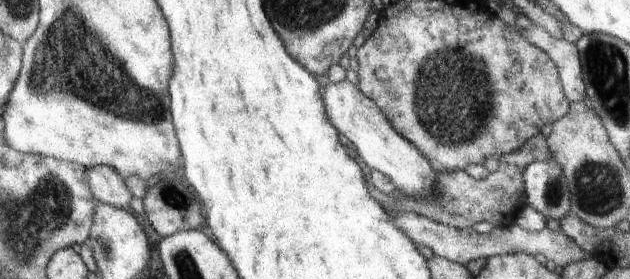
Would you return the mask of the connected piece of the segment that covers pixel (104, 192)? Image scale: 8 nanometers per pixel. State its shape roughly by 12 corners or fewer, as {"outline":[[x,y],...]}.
{"outline":[[86,168],[96,202],[131,211],[133,196],[114,168]]}

